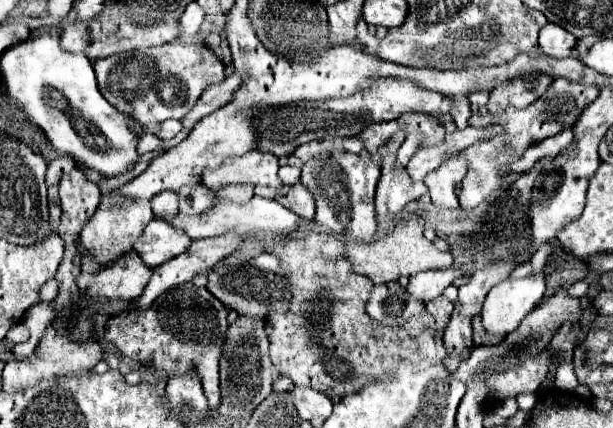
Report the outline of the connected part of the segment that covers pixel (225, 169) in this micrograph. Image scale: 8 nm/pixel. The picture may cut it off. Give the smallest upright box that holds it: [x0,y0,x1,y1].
[202,151,282,191]

